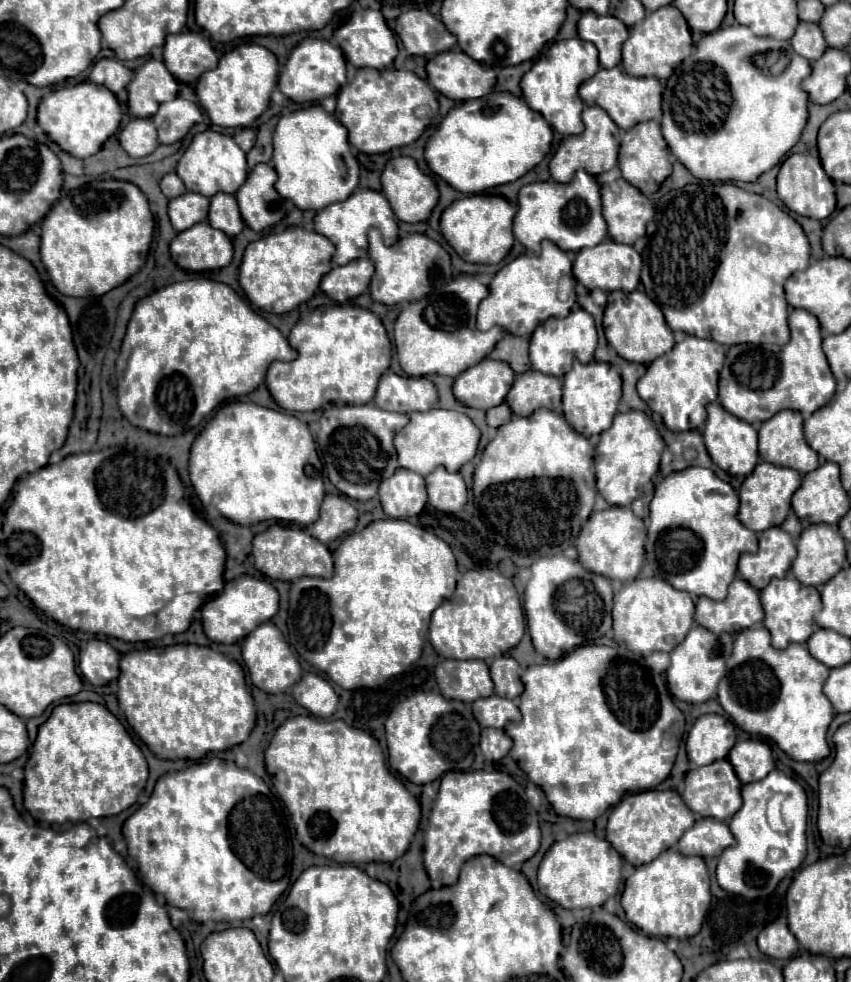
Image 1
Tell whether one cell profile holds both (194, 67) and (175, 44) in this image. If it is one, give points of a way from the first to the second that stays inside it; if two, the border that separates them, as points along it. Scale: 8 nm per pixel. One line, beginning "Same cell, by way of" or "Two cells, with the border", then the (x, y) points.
Same cell, by way of (179, 71)

